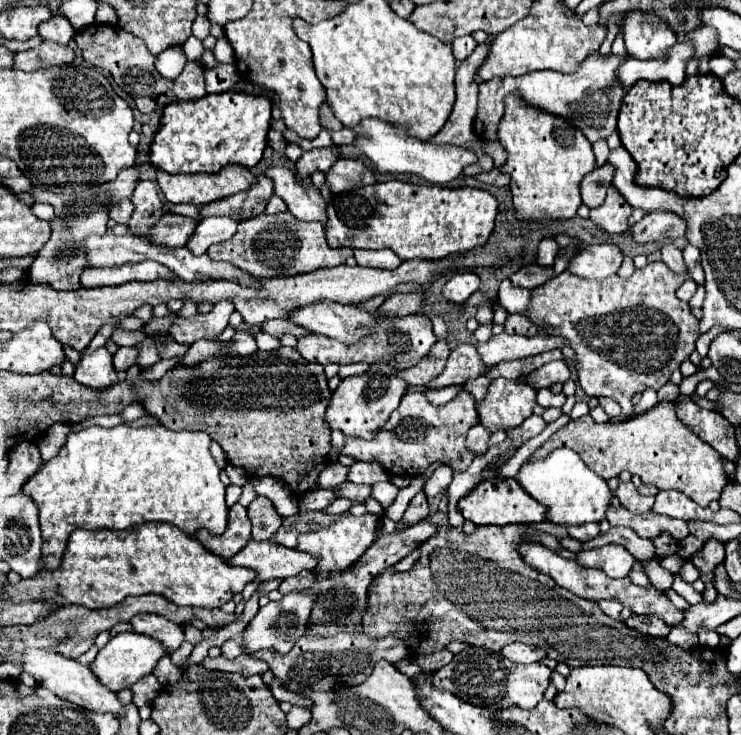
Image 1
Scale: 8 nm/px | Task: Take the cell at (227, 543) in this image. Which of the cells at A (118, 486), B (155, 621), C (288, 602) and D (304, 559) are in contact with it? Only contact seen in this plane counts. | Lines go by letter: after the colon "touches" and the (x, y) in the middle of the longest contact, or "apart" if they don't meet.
A: touches (213, 533)
B: apart
C: apart
D: touches (239, 551)

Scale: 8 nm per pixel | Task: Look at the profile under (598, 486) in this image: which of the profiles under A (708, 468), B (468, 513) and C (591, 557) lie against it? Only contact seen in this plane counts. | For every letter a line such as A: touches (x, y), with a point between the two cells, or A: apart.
A: touches (577, 454)
B: touches (532, 497)
C: apart

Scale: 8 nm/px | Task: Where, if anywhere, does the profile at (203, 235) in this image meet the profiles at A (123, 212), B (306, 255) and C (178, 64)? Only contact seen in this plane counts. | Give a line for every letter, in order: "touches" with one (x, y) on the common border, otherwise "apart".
A: apart
B: touches (224, 240)
C: apart

